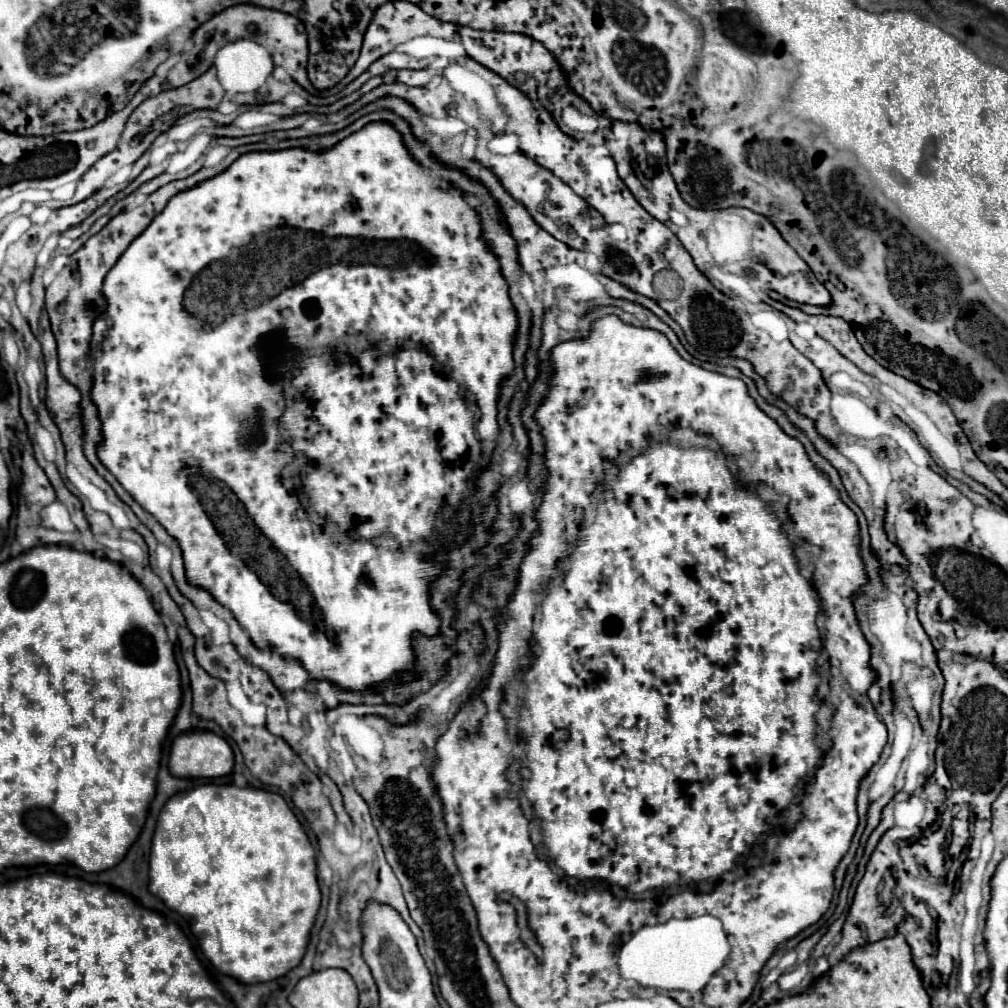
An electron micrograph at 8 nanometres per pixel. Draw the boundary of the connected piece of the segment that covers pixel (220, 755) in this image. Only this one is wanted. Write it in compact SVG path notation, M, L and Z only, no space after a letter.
M189 731L173 741L169 771L175 777L223 777L233 769L233 751L227 741L211 731Z

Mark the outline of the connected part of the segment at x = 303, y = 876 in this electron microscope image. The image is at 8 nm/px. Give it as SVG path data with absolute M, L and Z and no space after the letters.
M199 785L191 791L181 791L173 795L165 807L161 809L161 815L157 819L157 829L151 843L151 857L149 857L149 891L157 895L171 911L177 911L181 917L185 917L191 925L193 935L197 937L203 955L213 963L213 967L219 973L225 973L229 977L235 977L239 983L253 985L263 981L273 981L277 977L283 977L287 971L299 965L307 941L309 931L315 923L319 905L321 905L321 889L317 883L317 869L315 863L315 851L311 847L311 841L307 833L303 831L301 823L297 821L291 807L285 803L285 799L277 793L265 791L265 789L253 789L253 787L235 787L235 785Z

